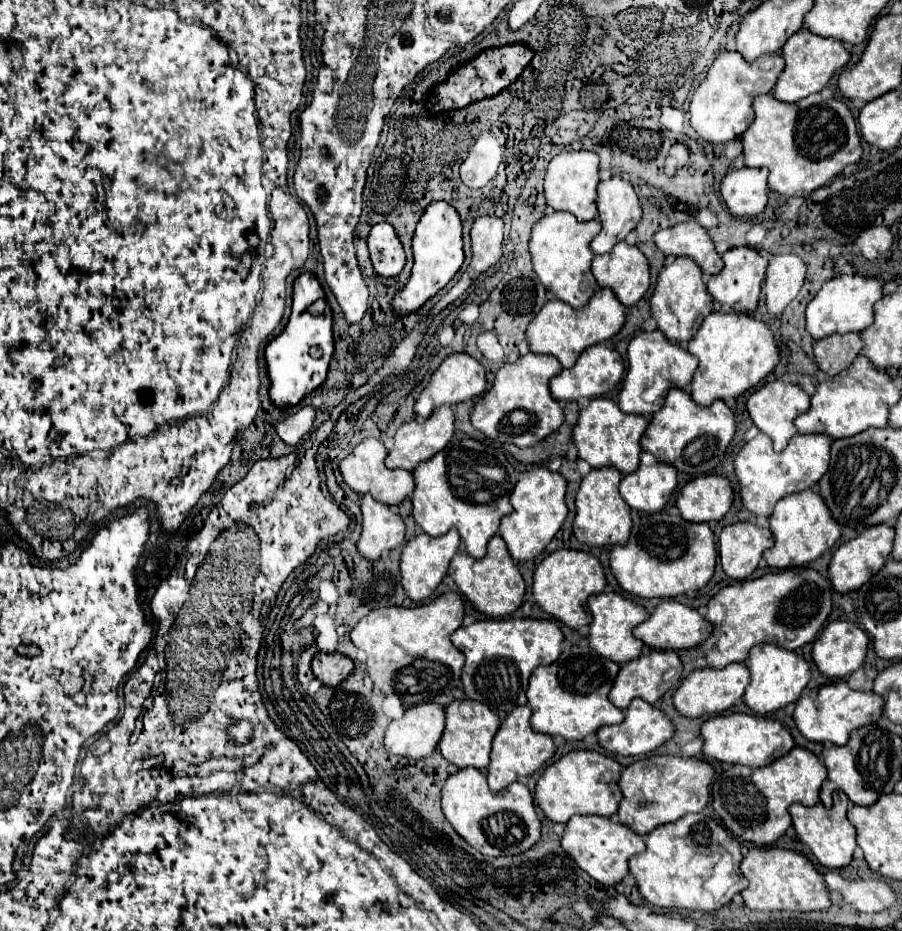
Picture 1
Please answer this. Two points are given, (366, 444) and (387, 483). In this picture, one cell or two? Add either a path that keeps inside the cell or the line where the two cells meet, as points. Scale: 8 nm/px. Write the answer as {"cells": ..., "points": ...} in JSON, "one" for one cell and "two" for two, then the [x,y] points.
{"cells":"one","points":[[372,466]]}

